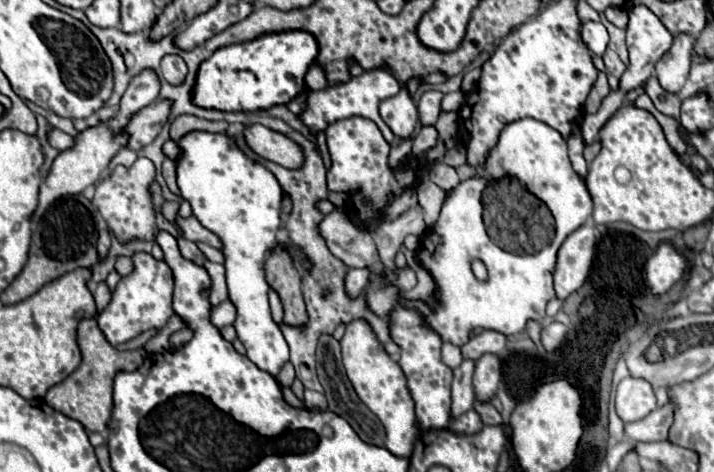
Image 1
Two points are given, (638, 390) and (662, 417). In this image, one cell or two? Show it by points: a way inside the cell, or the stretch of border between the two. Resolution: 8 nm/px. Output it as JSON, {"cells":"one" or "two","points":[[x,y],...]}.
{"cells":"two","points":[[625,423],[642,420],[647,414],[650,414],[658,407]]}

